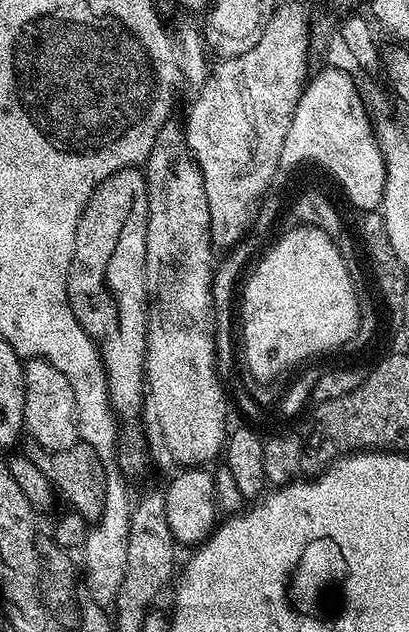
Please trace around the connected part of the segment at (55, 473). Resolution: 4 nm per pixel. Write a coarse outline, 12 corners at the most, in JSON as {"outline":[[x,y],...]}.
{"outline":[[24,438],[22,454],[88,524],[105,513],[105,460],[87,443],[50,451]]}

